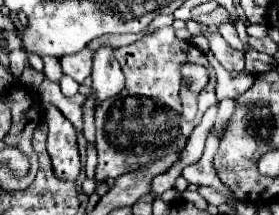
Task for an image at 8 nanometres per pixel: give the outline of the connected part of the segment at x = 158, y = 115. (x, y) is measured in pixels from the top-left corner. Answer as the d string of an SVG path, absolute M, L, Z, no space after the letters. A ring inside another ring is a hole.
M162 27L132 45L116 49L116 59L126 77L124 93L120 97L110 97L96 107L94 125L96 125L96 149L98 149L98 165L96 165L96 181L116 179L122 173L132 169L140 169L148 161L156 157L164 157L168 153L180 153L186 147L186 141L204 115L208 107L218 105L216 99L216 73L208 59L202 55L192 55L186 51L202 53L198 47L192 47L188 41L178 39L172 27ZM186 63L200 63L208 67L210 81L206 89L198 95L198 117L194 121L186 121L180 111L180 81L182 67Z

